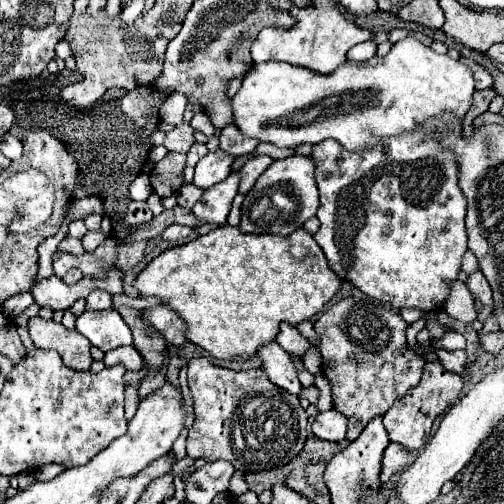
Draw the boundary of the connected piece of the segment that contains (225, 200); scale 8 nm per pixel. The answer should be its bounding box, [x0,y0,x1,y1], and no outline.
[192,172,240,226]

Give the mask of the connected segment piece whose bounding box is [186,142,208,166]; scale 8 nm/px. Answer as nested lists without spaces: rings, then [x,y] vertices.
[[[194,144],[192,148],[190,148],[190,152],[188,152],[188,166],[196,166],[198,164],[198,160],[202,158],[202,156],[206,156],[208,154],[208,148],[206,148],[206,144]]]

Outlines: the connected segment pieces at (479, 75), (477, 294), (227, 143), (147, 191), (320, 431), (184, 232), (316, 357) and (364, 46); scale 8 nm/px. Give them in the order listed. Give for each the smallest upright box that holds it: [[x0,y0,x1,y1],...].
[[460,58,492,90],[466,272,494,320],[220,124,258,156],[130,174,152,200],[312,408,346,442],[162,224,192,240],[302,346,322,374],[348,40,378,62]]

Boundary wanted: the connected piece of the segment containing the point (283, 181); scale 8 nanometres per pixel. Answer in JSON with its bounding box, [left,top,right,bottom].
[240,156,318,236]

